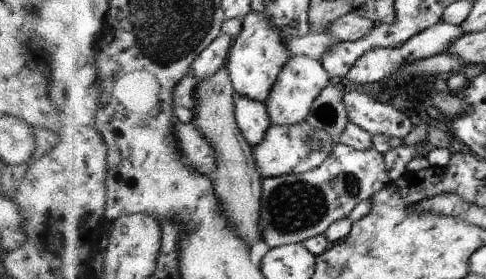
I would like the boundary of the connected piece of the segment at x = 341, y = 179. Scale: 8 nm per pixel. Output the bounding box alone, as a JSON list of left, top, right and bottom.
[261,142,389,248]

